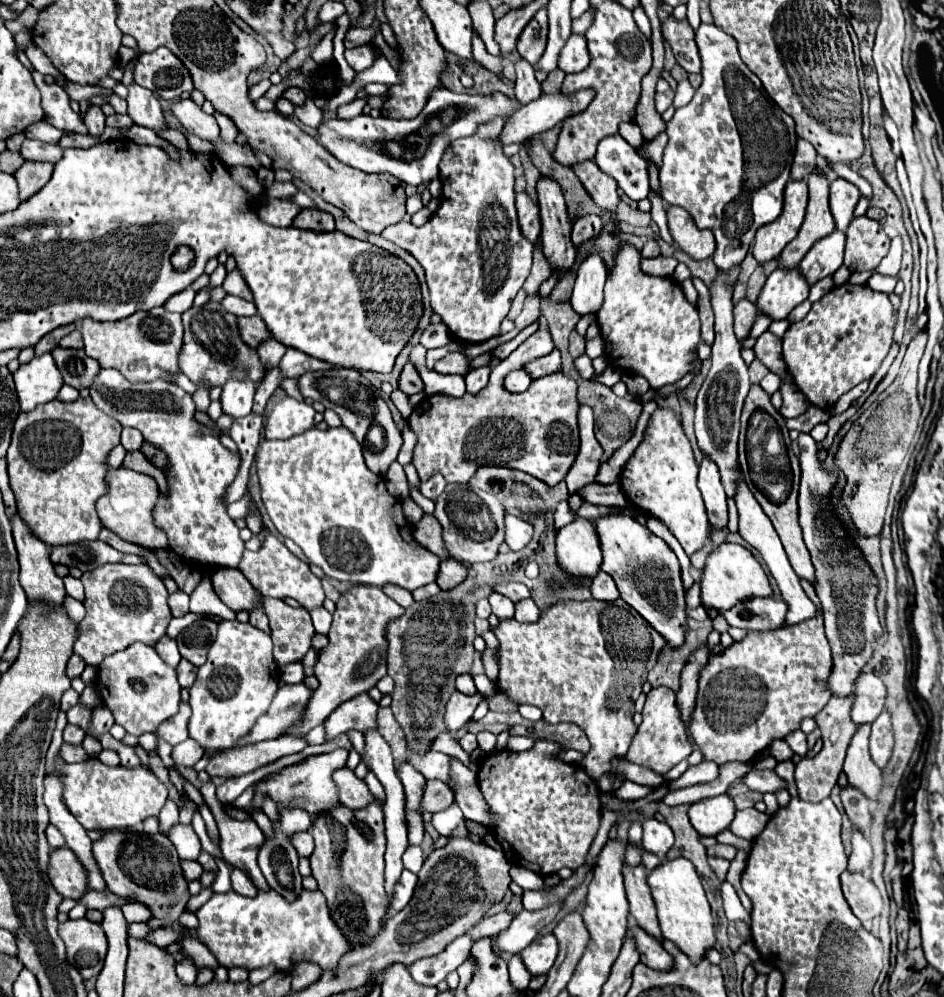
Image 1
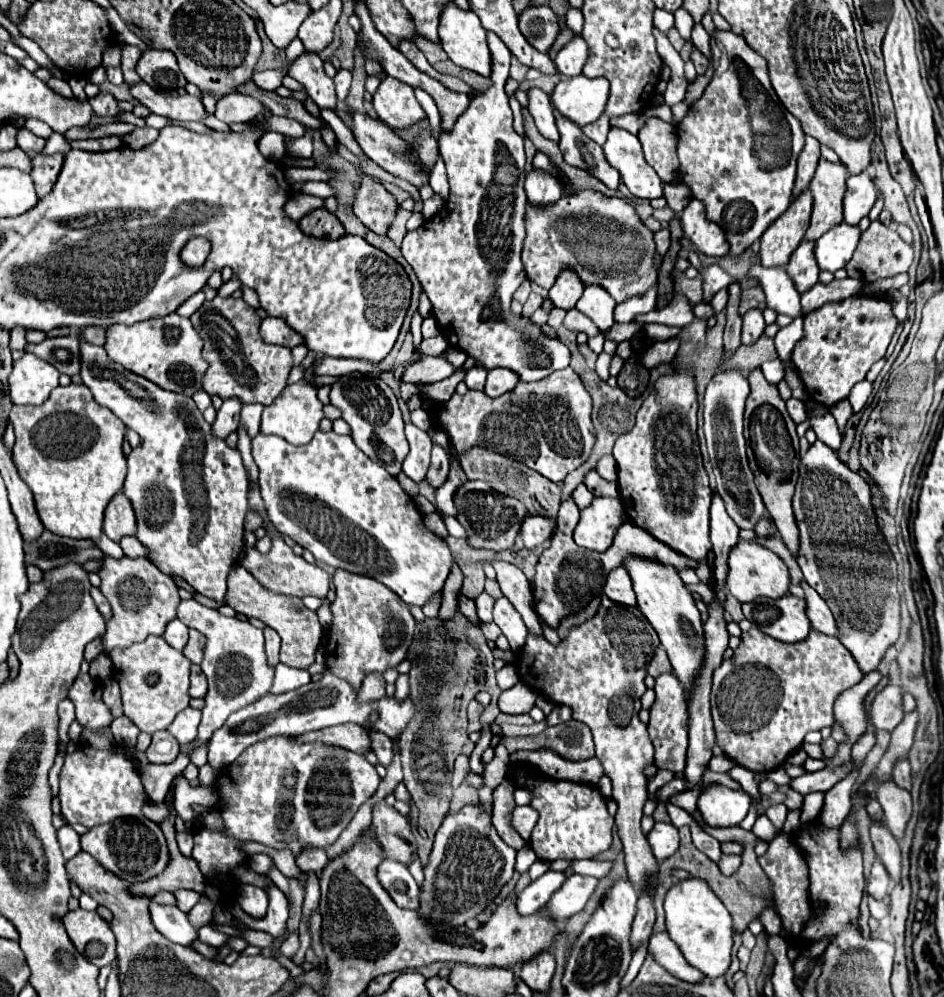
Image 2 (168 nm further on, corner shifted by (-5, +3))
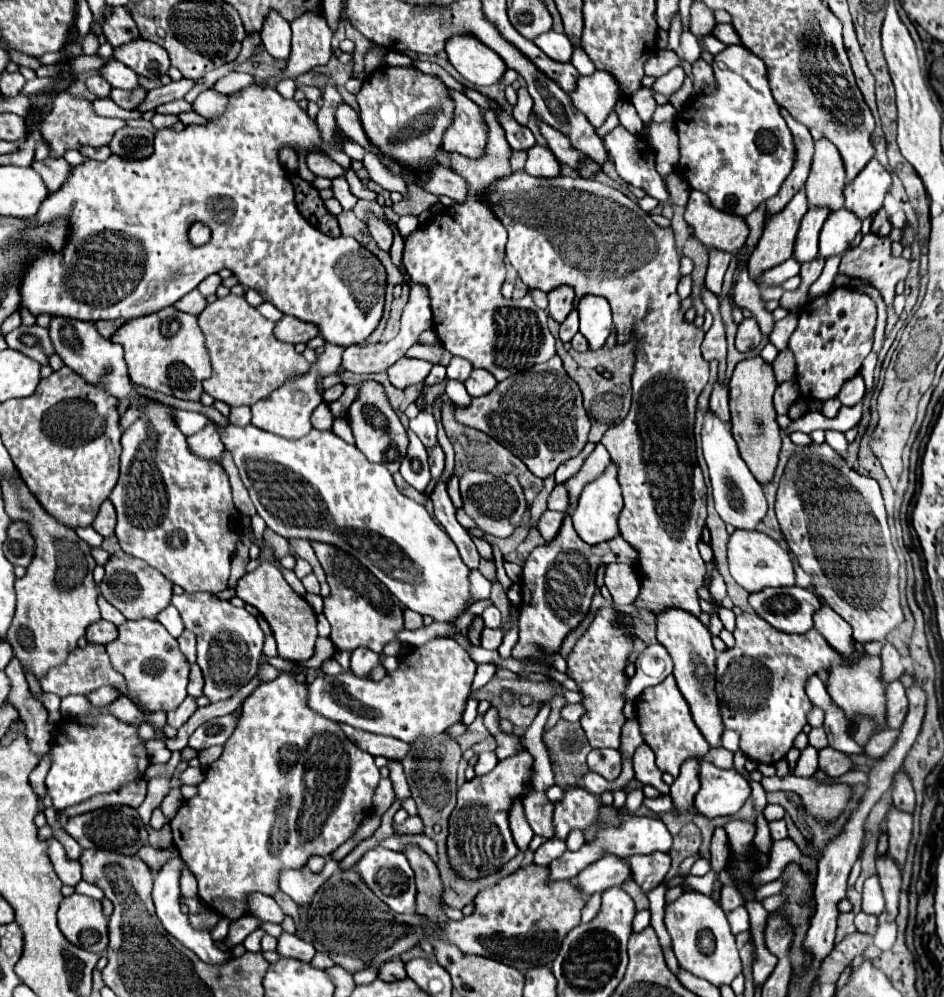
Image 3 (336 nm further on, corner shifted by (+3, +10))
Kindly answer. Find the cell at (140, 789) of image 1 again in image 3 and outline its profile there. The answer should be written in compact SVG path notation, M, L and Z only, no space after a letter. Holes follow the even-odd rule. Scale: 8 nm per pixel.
M101 686L87 694L93 710L75 718L63 718L55 724L55 742L51 742L49 750L51 768L45 780L55 808L63 810L75 806L91 796L113 792L131 780L143 778L149 766L149 756L145 740L139 738L139 726L121 722L107 710L119 696L121 694L115 688Z

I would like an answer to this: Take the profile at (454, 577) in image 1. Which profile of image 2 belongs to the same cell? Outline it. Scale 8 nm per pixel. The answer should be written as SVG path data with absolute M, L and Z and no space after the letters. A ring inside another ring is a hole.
M459 595L459 609L461 609L469 619L473 619L475 623L479 623L477 613L475 613L475 601L473 601L473 599L469 599L469 597L465 597L465 595Z

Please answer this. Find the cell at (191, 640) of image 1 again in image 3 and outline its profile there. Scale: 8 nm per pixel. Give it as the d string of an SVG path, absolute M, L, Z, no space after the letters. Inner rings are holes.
M185 630L185 632L177 638L177 642L179 642L181 652L185 654L185 658L193 664L193 662L195 662L195 634L189 632L189 630Z

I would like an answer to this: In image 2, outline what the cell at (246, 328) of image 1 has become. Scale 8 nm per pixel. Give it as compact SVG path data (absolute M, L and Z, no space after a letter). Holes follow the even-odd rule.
M265 317L265 319L261 321L259 335L261 335L263 341L267 341L267 343L283 345L283 347L289 347L289 349L295 347L295 345L299 345L299 343L303 343L301 335L293 333L293 329L289 329L285 321L275 319L275 317Z

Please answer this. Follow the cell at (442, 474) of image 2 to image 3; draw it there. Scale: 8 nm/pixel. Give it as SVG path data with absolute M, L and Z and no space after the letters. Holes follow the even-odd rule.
M421 410L419 416L409 422L409 428L421 438L421 442L425 446L437 444L437 422L435 422L435 416L429 410Z

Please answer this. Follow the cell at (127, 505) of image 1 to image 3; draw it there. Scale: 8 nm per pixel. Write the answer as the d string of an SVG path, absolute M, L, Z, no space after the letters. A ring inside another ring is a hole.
M105 500L99 508L99 514L97 518L93 520L93 528L103 536L113 536L115 534L115 524L117 524L117 514L115 514L115 508L109 500Z

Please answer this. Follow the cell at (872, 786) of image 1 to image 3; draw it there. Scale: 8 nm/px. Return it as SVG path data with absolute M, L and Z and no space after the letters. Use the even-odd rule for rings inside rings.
M889 808L887 812L887 836L889 836L889 856L903 868L905 858L907 858L907 848L909 840L913 834L913 818L911 814L903 814L897 808Z

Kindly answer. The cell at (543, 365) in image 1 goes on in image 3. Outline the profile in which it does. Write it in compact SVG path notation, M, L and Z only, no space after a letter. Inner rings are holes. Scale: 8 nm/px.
M483 110L483 114L489 126L489 144L485 148L487 154L479 160L451 154L453 172L467 178L471 186L467 202L455 204L453 208L433 216L425 226L419 226L417 232L413 232L407 240L403 262L415 282L429 286L433 330L437 330L443 348L455 356L467 358L473 368L483 368L497 380L503 380L555 356L555 338L547 328L545 310L537 308L537 322L527 322L521 318L529 318L529 308L535 306L515 306L515 300L501 296L501 284L505 282L503 258L507 230L479 200L479 190L497 178L511 174L511 148L495 112Z

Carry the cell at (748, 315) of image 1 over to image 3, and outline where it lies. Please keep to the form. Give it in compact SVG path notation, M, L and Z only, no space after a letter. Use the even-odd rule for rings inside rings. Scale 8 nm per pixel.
M745 318L737 328L737 350L749 352L757 348L761 342L761 330L757 326L755 318Z

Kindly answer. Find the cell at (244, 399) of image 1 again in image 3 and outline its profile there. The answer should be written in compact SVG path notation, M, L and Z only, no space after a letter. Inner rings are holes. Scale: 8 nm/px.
M207 426L205 430L193 434L187 438L187 446L191 450L191 454L203 458L203 460L213 460L213 462L223 462L223 444L221 438L215 430L215 426Z

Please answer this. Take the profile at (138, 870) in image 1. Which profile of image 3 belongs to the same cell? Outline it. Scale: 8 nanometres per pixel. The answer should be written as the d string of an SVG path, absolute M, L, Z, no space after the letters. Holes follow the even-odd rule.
M107 806L107 808L99 808L93 812L81 814L81 816L73 816L63 826L63 830L71 838L75 838L81 844L81 848L99 848L99 850L119 852L119 854L127 854L127 856L135 856L139 852L139 848L143 848L147 844L145 824L143 824L141 816L137 814L137 810L129 808L129 806Z

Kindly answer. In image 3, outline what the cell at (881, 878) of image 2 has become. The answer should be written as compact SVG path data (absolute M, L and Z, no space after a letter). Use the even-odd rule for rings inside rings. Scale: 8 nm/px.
M877 876L867 878L865 888L863 888L863 912L881 916L883 910L885 910L885 902L883 902L883 892L881 892L879 880L877 880Z

